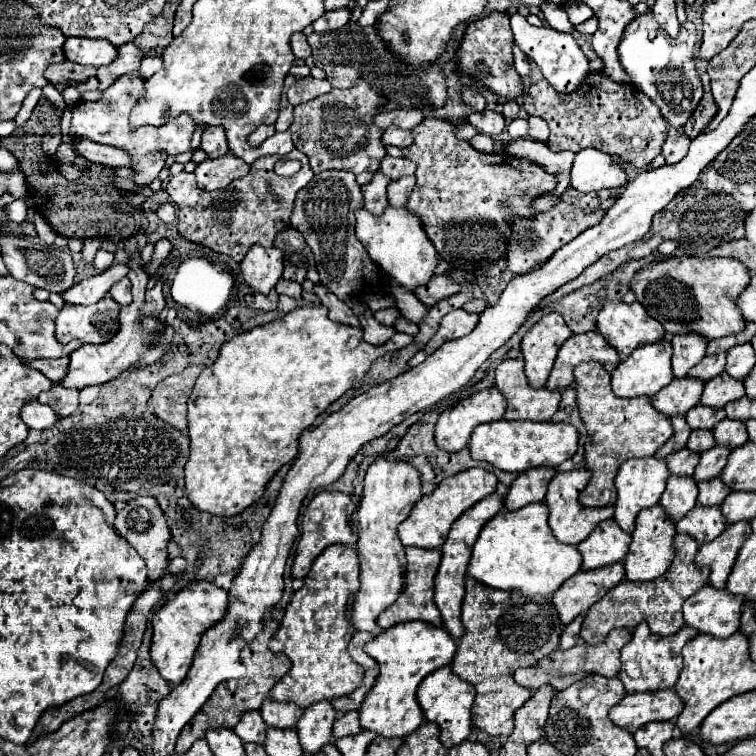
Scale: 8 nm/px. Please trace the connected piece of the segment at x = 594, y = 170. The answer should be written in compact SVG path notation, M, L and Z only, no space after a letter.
M581 149L571 169L571 187L589 193L599 189L617 189L627 183L627 171L611 155L599 149Z

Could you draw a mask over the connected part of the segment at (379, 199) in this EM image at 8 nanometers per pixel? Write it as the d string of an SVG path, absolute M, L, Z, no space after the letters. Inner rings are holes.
M379 171L375 173L373 181L369 185L363 185L363 197L365 197L365 209L371 215L381 215L387 207L387 185L389 179L381 175Z

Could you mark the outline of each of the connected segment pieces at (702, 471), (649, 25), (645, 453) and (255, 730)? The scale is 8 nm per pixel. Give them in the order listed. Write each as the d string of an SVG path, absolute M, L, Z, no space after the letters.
M715 445L713 449L705 451L705 453L701 455L699 465L695 467L693 479L695 479L697 483L701 483L701 481L709 481L709 479L719 477L721 471L723 471L723 467L725 467L725 463L727 463L729 453L731 453L731 449L721 447L721 445Z
M649 11L633 19L633 23L629 23L619 43L621 67L629 73L631 83L639 91L643 91L653 103L657 103L669 127L683 127L703 95L703 85L695 71L695 41L697 29L693 23L683 23L679 37L669 39L669 35L661 31L661 27L655 23Z
M583 363L575 367L577 409L587 429L585 467L591 471L587 487L579 493L583 507L615 505L617 491L613 485L619 465L633 457L651 457L673 435L673 427L665 415L653 409L649 399L621 399L611 391L611 375L601 363Z
M247 711L241 721L235 725L233 729L245 743L265 743L265 735L267 735L267 725L261 719L259 711Z

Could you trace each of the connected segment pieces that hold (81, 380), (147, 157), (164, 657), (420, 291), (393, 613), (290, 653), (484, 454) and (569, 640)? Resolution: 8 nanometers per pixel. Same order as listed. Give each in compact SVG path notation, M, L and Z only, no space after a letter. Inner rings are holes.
M129 241L127 243L127 253L131 259L131 271L129 271L129 279L133 283L133 303L127 307L121 307L119 313L119 331L105 343L101 345L91 345L85 343L81 349L73 351L71 363L69 363L69 375L61 381L61 385L71 387L71 389L83 389L87 385L103 385L111 379L115 379L121 371L137 371L137 369L145 369L153 363L157 363L165 351L171 347L173 337L175 337L175 329L173 325L161 321L159 317L153 315L141 315L141 307L145 303L145 285L147 285L147 273L141 267L141 257L139 253L135 253L135 243Z
M123 75L121 79L117 79L109 89L103 91L103 97L99 101L81 101L75 109L73 109L73 119L71 119L71 127L69 133L75 137L85 137L91 139L95 143L105 143L105 145L113 145L113 147L121 147L127 149L133 155L133 171L135 171L135 183L137 185L147 185L151 183L159 171L163 169L165 161L159 159L155 153L165 149L169 155L177 155L179 151L189 151L191 147L191 135L195 131L193 125L193 117L191 115L177 115L177 117L167 117L167 123L161 127L137 127L133 129L129 125L129 109L133 109L139 101L143 93L143 81L137 75Z
M199 581L199 583L179 591L179 595L173 601L165 603L153 615L151 659L157 665L157 669L165 681L169 681L171 685L179 685L187 677L189 665L193 663L193 653L199 647L203 631L207 631L211 623L223 619L227 603L229 601L227 601L225 589L221 589L209 581Z
M435 275L431 279L431 283L427 283L425 287L417 287L415 295L421 303L425 303L427 307L433 307L435 303L451 297L451 295L457 295L459 291L459 283L453 281L449 275Z
M407 547L405 551L407 551L405 587L403 587L399 599L379 615L379 625L383 629L389 629L403 621L425 621L435 627L441 627L441 615L433 601L433 577L437 573L437 567L441 561L441 551L439 549L417 549L417 547Z
M329 545L311 565L307 577L303 579L303 587L299 591L293 593L281 627L277 629L277 633L273 635L269 649L273 653L285 653L291 661L291 671L271 689L269 697L277 703L295 703L297 707L309 707L313 703L319 703L323 699L331 701L337 697L345 697L351 695L363 681L363 673L365 669L355 663L349 653L347 653L347 645L349 639L353 635L353 627L349 623L349 615L351 615L351 603L357 595L359 589L359 559L357 553L351 547L345 545Z
M491 421L473 429L469 439L469 451L473 459L491 463L501 471L527 471L531 467L557 467L571 459L577 451L577 429L565 423L533 423L533 421Z
M579 615L577 619L573 619L561 633L561 643L559 647L565 651L565 649L571 649L573 645L579 643L579 631L581 631L581 623L583 623L583 615Z

